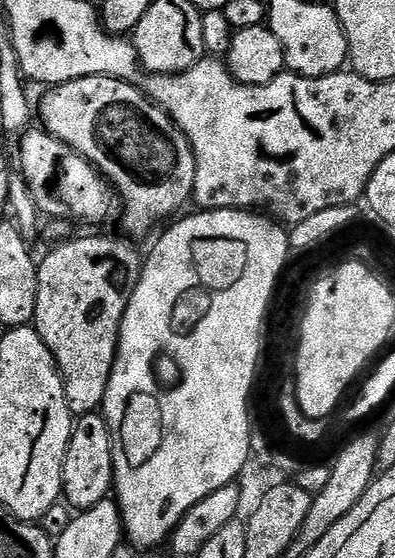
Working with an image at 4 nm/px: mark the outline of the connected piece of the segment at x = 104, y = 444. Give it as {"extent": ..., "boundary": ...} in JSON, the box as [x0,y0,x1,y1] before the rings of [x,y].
{"extent":[61,412,113,510],"boundary":[[[89,412],[76,417],[63,462],[61,490],[64,503],[69,503],[73,510],[95,506],[113,492],[113,443],[104,415]]]}

